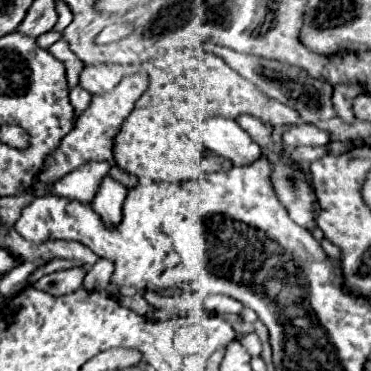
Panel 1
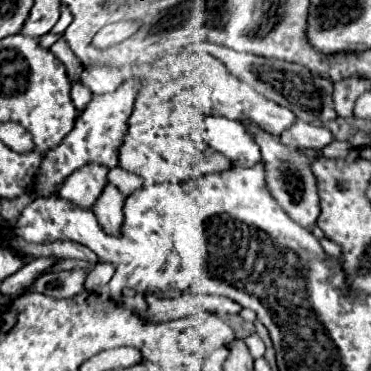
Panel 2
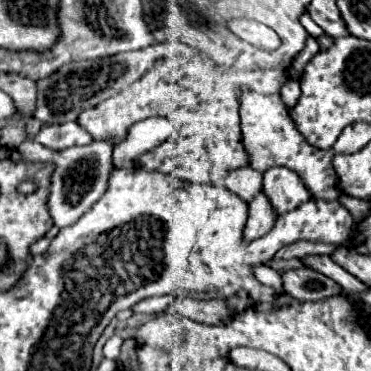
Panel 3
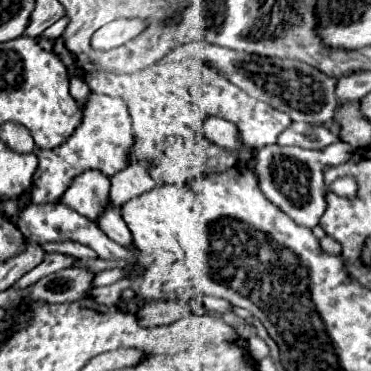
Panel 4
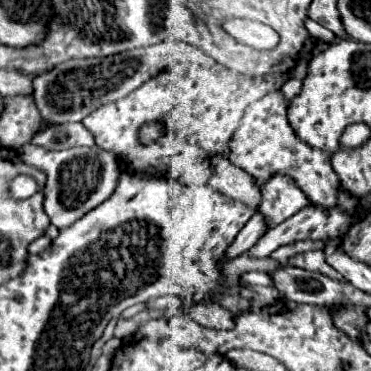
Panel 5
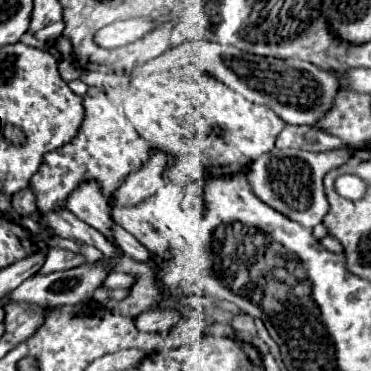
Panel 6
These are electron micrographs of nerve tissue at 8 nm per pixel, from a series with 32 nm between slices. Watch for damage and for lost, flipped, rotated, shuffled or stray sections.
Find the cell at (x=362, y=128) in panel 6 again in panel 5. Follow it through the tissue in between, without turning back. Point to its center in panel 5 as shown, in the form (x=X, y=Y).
(x=20, y=121)

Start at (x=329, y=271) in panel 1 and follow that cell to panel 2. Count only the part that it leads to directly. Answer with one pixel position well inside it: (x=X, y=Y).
(x=227, y=228)

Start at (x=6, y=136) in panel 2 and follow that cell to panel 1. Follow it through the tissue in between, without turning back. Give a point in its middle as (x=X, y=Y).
(x=14, y=135)

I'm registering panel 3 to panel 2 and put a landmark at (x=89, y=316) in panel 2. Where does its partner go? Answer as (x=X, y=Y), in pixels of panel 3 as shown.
(x=281, y=316)

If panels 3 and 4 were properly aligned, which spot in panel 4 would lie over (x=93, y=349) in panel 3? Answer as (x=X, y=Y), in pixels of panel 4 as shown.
(x=277, y=349)

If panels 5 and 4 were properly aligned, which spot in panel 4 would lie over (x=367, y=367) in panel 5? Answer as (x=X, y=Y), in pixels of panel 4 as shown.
(x=3, y=367)

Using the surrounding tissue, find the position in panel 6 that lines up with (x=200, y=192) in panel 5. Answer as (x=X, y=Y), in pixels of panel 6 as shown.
(x=170, y=192)

